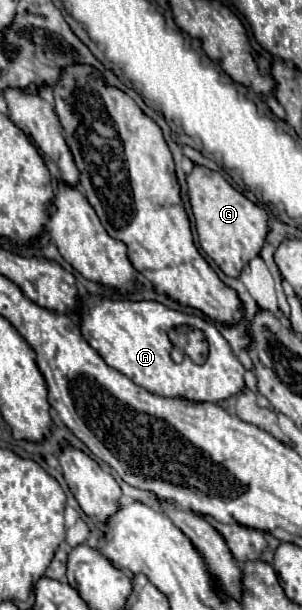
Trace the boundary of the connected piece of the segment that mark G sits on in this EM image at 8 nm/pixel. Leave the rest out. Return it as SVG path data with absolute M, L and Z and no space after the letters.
M193 165L193 171L187 175L187 193L201 249L221 267L225 275L239 277L245 263L257 257L265 243L269 219L265 209L257 207L253 201L233 189L223 175L215 175L215 171L201 165Z

